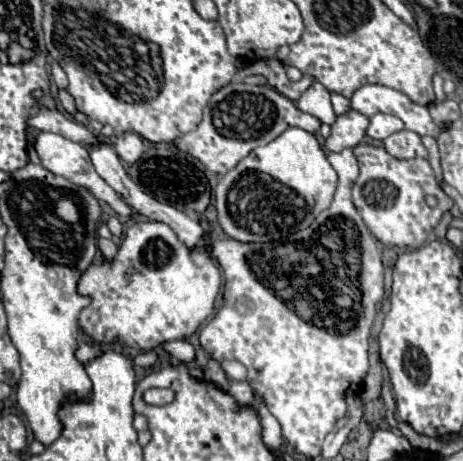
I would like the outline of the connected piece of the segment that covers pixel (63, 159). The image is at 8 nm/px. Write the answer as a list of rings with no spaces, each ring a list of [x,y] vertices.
[[[41,132],[35,140],[35,150],[41,158],[41,164],[51,170],[53,174],[57,176],[63,176],[67,178],[69,182],[81,186],[81,188],[89,188],[89,192],[93,192],[93,196],[97,196],[97,200],[105,200],[115,212],[123,212],[123,216],[131,216],[131,208],[119,198],[119,194],[95,172],[93,164],[91,164],[91,158],[89,158],[89,152],[83,144],[77,144],[77,142],[71,142],[59,134],[53,134],[53,132]]]

